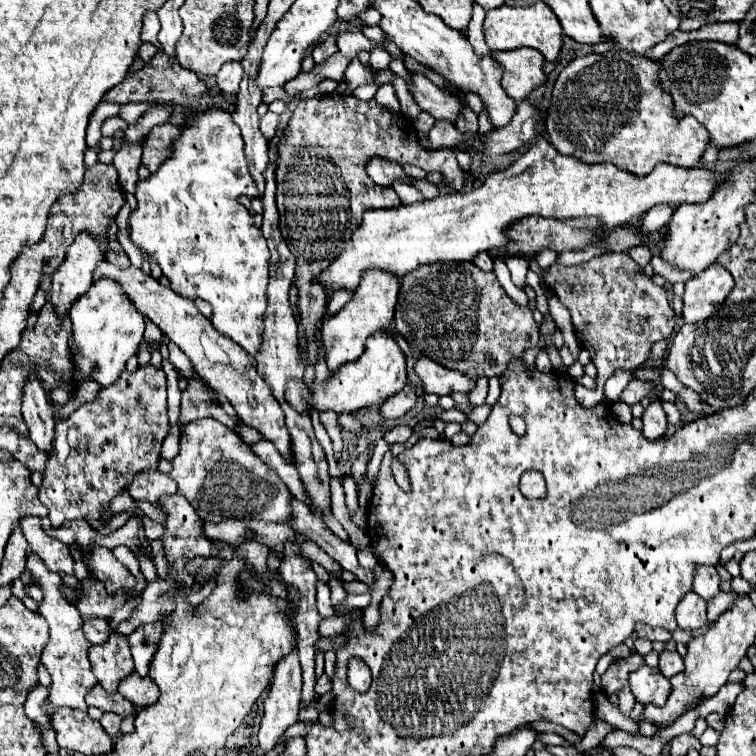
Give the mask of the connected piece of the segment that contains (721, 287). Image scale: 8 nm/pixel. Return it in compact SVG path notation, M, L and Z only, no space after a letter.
M711 264L711 268L703 272L703 276L691 278L686 282L683 296L683 320L691 324L691 322L709 318L715 312L715 308L727 298L731 288L733 288L733 276L729 274L729 270L725 270L721 264Z

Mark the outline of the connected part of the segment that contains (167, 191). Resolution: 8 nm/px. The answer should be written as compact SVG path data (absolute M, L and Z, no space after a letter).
M227 108L193 112L193 116L179 126L179 136L173 140L171 156L147 180L137 182L137 208L129 214L129 240L155 258L179 296L189 300L201 298L213 306L211 322L217 332L243 346L251 356L257 356L263 342L263 310L271 252L263 240L261 228L253 224L249 210L239 202L239 196L243 195L254 199L259 192L247 172L243 140L239 126L233 122L233 112Z

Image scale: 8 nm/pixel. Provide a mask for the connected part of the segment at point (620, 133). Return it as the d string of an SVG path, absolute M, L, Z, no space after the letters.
M611 48L605 54L589 54L571 60L559 74L545 130L551 144L583 162L613 162L637 176L649 174L655 164L667 162L693 168L709 144L709 134L693 116L675 116L675 102L659 82L661 64Z

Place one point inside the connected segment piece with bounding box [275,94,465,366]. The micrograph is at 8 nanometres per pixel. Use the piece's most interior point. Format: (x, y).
(322, 188)

